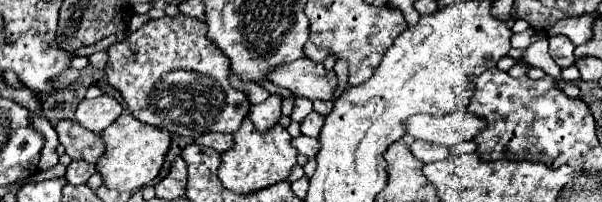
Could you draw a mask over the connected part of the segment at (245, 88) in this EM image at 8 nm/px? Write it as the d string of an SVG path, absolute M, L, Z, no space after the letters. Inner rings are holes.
M230 71L228 78L230 78L230 83L234 86L234 88L240 90L247 96L248 102L251 105L262 103L268 96L270 96L270 93L258 84L242 82L240 77L236 76L236 74L232 71Z

